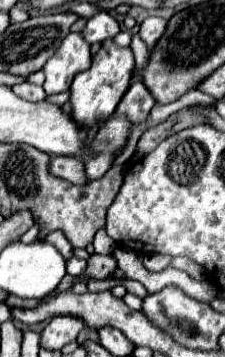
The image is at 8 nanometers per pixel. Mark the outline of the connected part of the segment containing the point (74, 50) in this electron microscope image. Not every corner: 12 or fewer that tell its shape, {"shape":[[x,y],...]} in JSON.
{"shape":[[70,32],[42,68],[46,94],[68,90],[90,66],[90,44]]}

